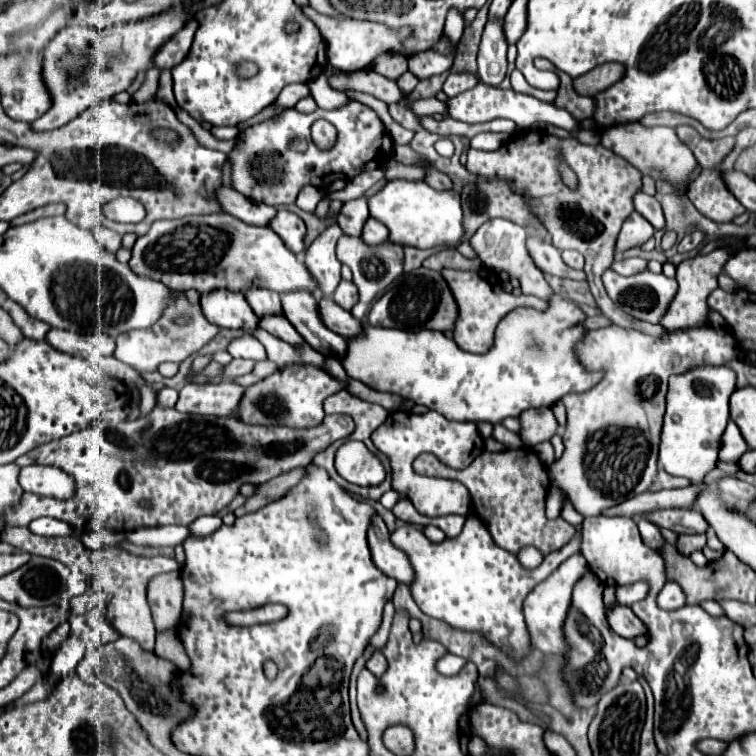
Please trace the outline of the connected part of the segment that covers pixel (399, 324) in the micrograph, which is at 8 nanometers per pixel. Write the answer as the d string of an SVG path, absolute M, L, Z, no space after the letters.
M420 267L412 273L404 273L402 279L386 291L372 307L368 323L374 327L392 327L404 331L420 331L420 329L434 329L434 331L450 331L454 329L458 309L456 301L438 271L430 271Z

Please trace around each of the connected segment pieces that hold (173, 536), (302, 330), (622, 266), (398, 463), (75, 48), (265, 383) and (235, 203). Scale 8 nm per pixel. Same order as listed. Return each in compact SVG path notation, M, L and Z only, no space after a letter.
M168 525L168 527L142 527L136 531L128 531L126 539L134 545L144 547L176 547L184 543L188 537L188 527L184 525Z
M306 291L280 293L284 317L294 325L294 329L322 355L334 355L338 359L346 353L346 339L324 327L318 315L316 299Z
M632 257L632 259L624 259L624 261L618 261L612 265L612 269L620 275L636 275L636 273L642 273L646 271L646 259L640 259L640 257Z
M396 411L390 413L374 433L372 441L378 451L388 455L390 467L392 467L392 489L400 493L402 497L408 497L414 507L428 517L438 517L438 515L450 515L450 513L460 513L468 515L472 509L470 493L468 489L450 479L438 479L438 477L426 477L418 475L412 469L412 461L420 453L432 453L436 455L446 467L452 469L464 469L468 467L482 451L484 451L484 439L478 433L476 423L460 423L460 421L448 421L436 411L428 411L424 415L414 415L410 411Z
M188 5L174 7L168 13L160 13L156 17L140 19L134 23L118 25L114 29L98 31L94 27L66 27L62 29L44 49L42 53L42 69L44 81L52 93L52 107L40 119L36 119L30 127L32 131L52 131L74 117L78 117L88 107L110 99L112 95L126 91L134 81L136 73L152 67L154 53L158 47L168 41L178 29L184 27Z
M286 365L246 389L238 417L252 425L288 425L288 427L312 427L324 417L322 403L332 393L344 389L344 383L330 377L324 369L314 365Z
M224 185L216 189L216 201L220 203L222 211L238 217L248 225L268 225L268 221L276 215L274 207L252 201L242 193L238 193L236 189L224 187Z

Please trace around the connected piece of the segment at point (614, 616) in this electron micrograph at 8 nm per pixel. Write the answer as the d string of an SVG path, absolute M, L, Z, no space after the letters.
M618 601L606 611L606 617L608 617L610 627L612 627L618 635L622 635L622 637L634 639L636 635L648 635L648 629L646 629L644 623L634 615L634 611L632 611L630 607L620 605Z

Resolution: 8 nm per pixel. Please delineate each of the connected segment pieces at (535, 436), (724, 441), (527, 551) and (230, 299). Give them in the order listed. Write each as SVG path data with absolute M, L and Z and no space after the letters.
M550 407L524 411L520 415L520 423L522 423L520 437L522 437L526 447L534 447L542 441L552 439L556 435L556 429L558 429L558 421L556 421Z
M728 421L728 427L722 433L718 451L720 451L722 461L732 461L732 463L736 463L736 457L740 457L742 453L748 451L748 445L744 443L744 439L740 435L740 429L736 427L734 421Z
M524 547L520 553L518 553L518 561L526 567L526 569L534 569L534 567L538 567L540 563L542 563L542 553L538 551L538 549L534 549L534 547Z
M214 289L202 293L200 305L206 319L224 329L244 329L252 333L258 327L258 317L256 313L252 313L242 293L234 293L228 289Z

